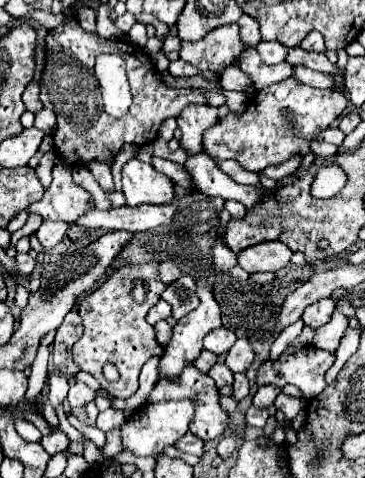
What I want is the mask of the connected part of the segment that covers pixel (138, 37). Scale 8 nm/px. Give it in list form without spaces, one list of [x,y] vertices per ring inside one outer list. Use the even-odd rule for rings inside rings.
[[[136,22],[129,31],[129,37],[133,44],[144,47],[146,43],[146,27],[141,22]]]

